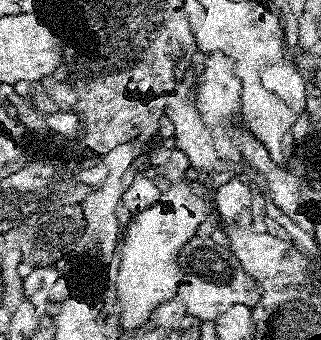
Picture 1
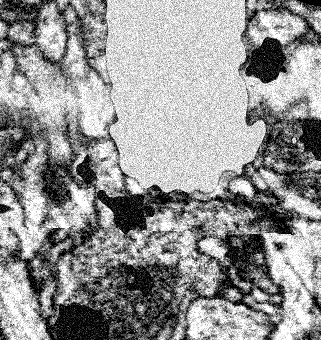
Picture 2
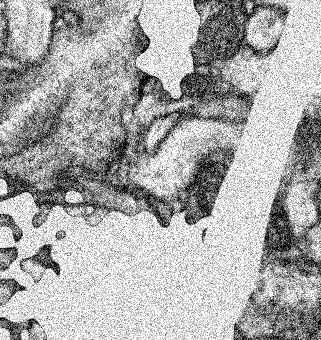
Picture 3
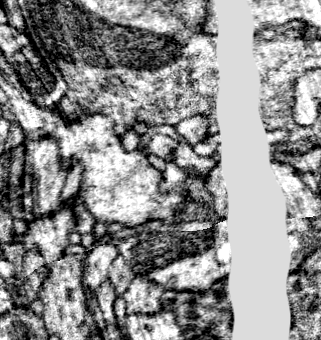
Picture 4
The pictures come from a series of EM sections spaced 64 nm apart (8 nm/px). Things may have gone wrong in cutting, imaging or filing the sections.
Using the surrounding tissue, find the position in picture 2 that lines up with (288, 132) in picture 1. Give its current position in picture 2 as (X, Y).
(20, 161)

